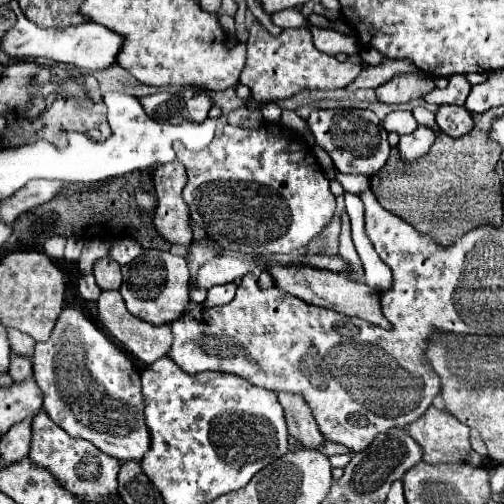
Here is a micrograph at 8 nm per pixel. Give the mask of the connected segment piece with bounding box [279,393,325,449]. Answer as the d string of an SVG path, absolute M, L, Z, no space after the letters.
M279 393L279 403L285 409L289 435L301 439L307 449L317 449L321 443L325 443L323 435L317 431L317 423L311 415L311 409L301 395Z

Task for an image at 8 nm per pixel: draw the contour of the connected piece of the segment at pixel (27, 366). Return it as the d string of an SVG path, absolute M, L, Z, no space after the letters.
M13 353L13 355L11 355L11 363L9 363L9 375L13 377L13 381L25 381L25 379L33 377L31 359Z

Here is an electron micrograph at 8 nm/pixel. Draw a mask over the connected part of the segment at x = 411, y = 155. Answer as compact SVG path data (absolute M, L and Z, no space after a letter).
M419 125L413 133L401 137L401 141L399 141L401 159L405 159L405 161L419 159L421 155L425 155L429 151L433 141L435 141L435 131L431 127Z

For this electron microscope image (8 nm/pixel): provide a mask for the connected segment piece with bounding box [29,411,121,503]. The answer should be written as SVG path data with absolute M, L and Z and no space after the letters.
M39 411L33 421L33 447L29 451L29 457L41 467L51 469L51 473L79 499L97 503L107 495L117 493L117 473L121 463L117 463L115 457L99 451L93 443L65 433L49 419L45 411Z

